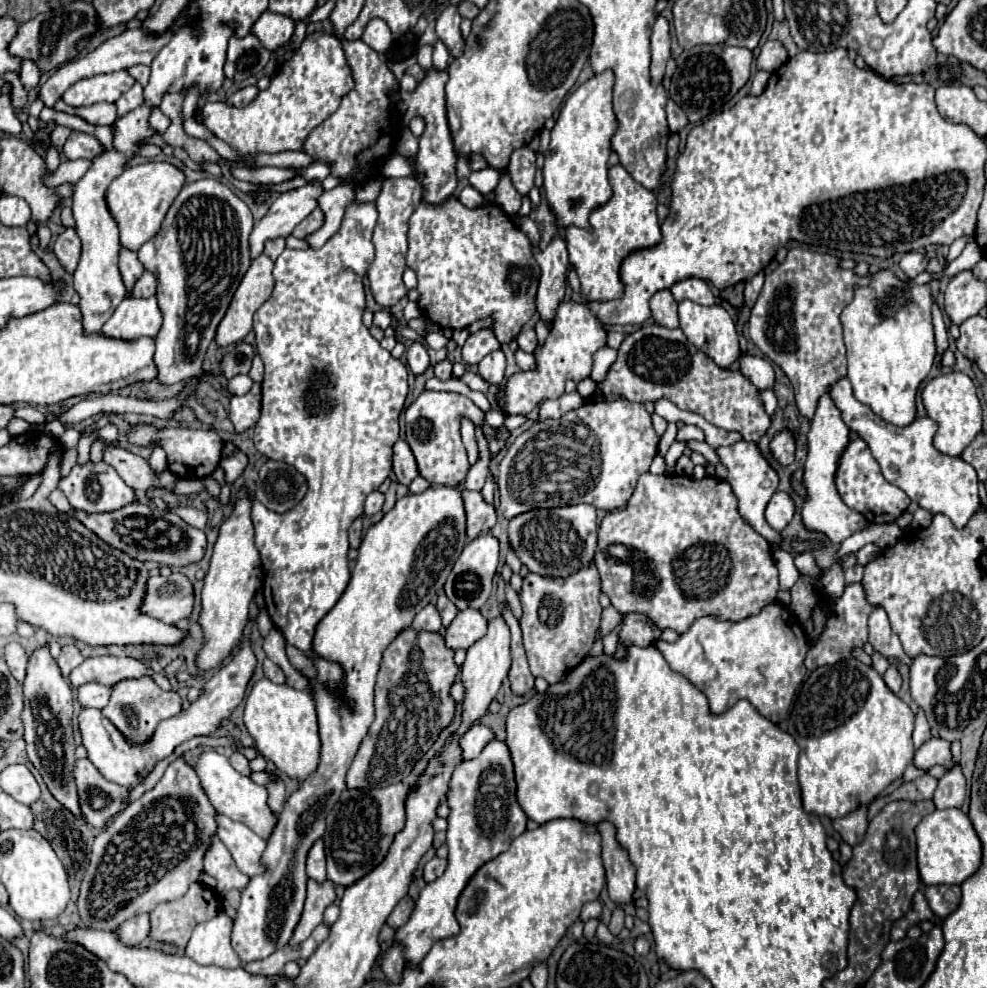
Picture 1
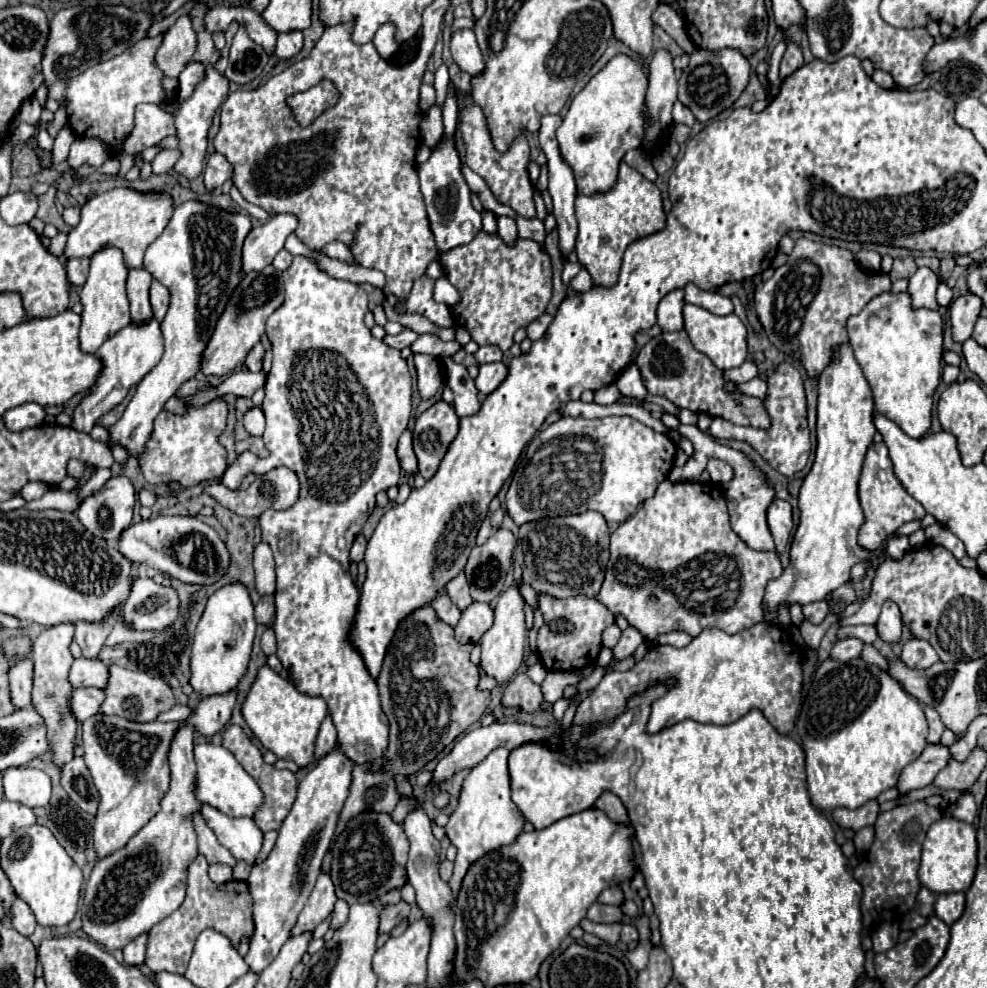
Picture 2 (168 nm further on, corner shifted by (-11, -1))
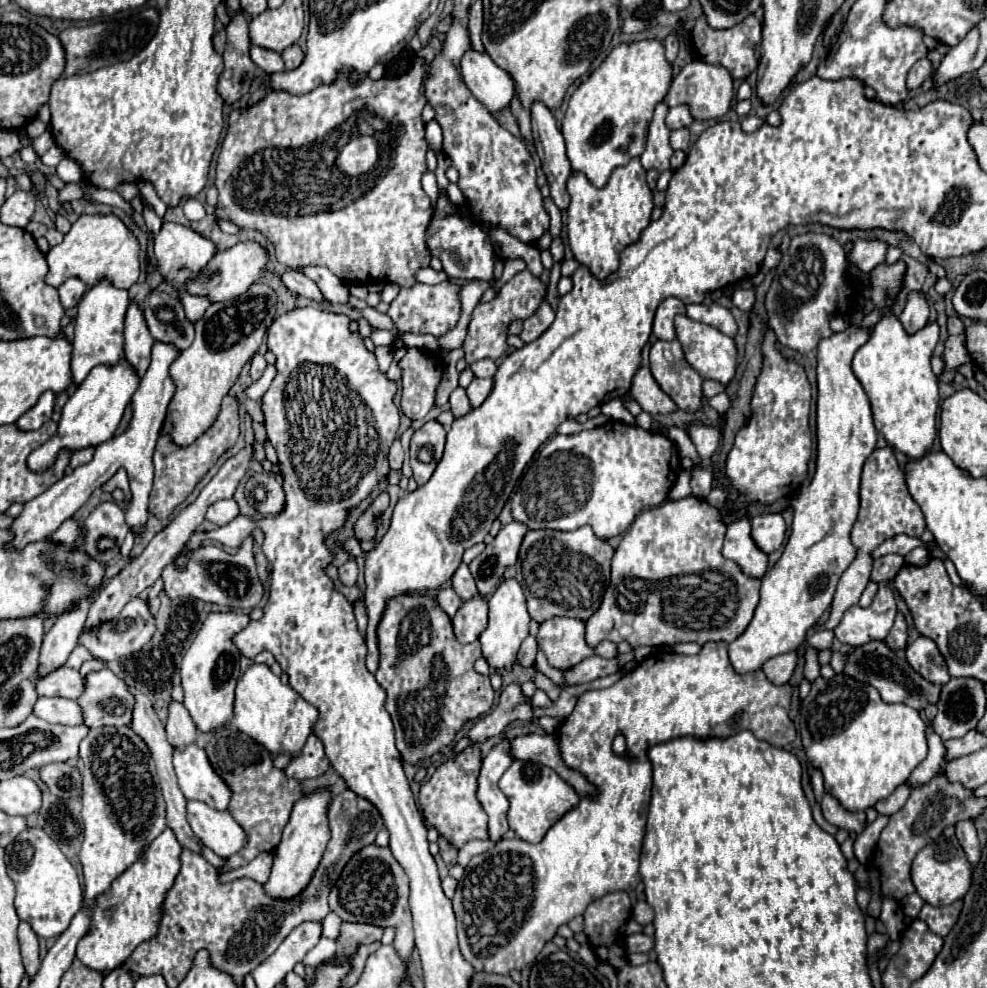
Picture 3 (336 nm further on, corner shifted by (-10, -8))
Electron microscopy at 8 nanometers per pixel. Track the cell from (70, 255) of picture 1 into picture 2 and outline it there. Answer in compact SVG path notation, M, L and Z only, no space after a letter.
M74 258L66 262L66 272L68 272L68 282L72 286L82 286L88 278L88 266L90 260L88 258Z

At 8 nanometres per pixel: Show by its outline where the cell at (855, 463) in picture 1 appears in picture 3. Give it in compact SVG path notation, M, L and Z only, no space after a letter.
M891 447L875 449L869 459L865 461L863 467L863 477L861 477L861 509L859 509L859 519L853 525L851 531L851 541L857 549L855 561L845 569L845 573L839 579L835 597L833 597L833 609L831 615L825 623L815 623L813 631L823 631L823 629L835 629L843 617L843 613L859 603L859 597L863 589L869 583L871 577L871 567L873 567L873 551L889 537L905 533L911 537L921 537L925 531L925 517L919 509L919 505L913 501L913 497L907 491L903 471L893 455Z

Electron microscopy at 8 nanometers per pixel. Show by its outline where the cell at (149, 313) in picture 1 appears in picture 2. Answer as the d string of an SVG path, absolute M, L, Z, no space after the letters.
M150 320L140 326L128 324L118 334L108 338L96 352L96 358L100 360L102 370L100 370L90 394L86 394L82 398L82 402L76 406L76 410L72 414L72 428L80 430L80 432L90 432L94 428L94 424L98 424L98 420L106 412L110 412L114 406L118 406L126 398L128 390L132 386L136 386L158 364L162 352L164 352L164 344L162 344L158 320Z

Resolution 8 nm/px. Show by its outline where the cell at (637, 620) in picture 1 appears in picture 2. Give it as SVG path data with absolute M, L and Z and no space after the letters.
M626 628L622 632L622 638L620 642L612 648L612 654L614 654L614 660L622 660L622 658L628 658L634 654L634 650L644 644L644 638L642 634L636 630L636 628Z

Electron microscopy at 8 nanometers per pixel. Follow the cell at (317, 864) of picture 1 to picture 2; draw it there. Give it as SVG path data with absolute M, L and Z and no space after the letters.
M322 872L318 876L318 882L316 882L304 910L300 912L290 936L298 936L298 934L304 934L304 932L314 932L316 926L332 914L334 902L336 902L334 884L332 884L330 876L326 872Z

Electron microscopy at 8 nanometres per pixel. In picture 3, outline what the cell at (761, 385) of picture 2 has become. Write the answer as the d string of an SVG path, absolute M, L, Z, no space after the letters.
M719 393L719 395L709 399L709 405L715 407L719 413L725 413L731 407L731 397L727 393Z

